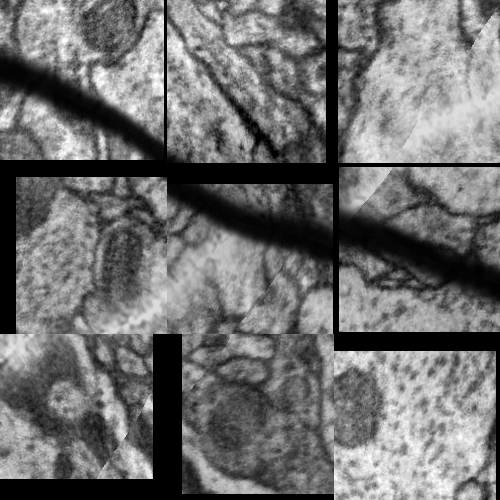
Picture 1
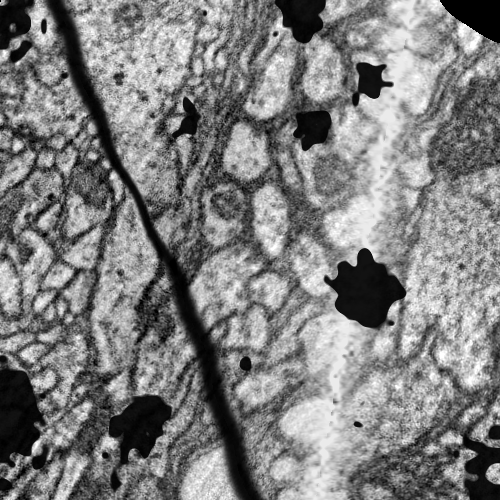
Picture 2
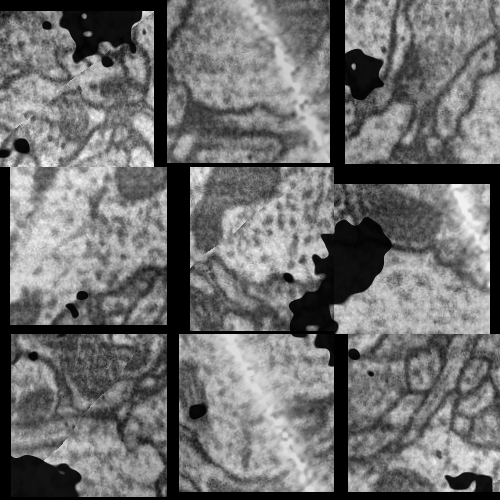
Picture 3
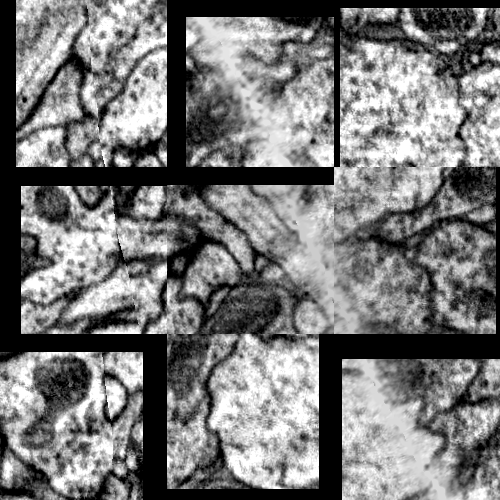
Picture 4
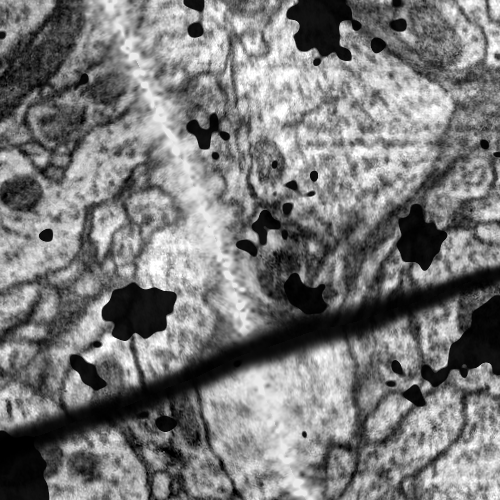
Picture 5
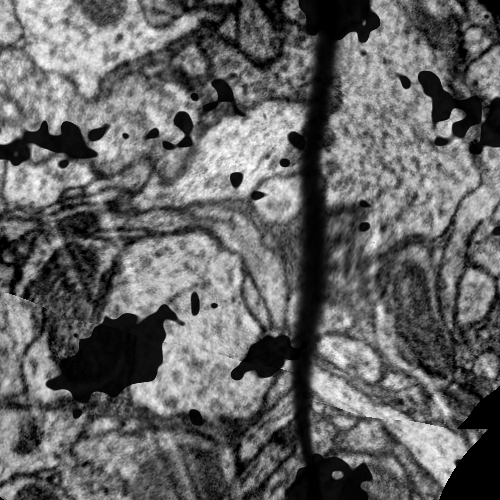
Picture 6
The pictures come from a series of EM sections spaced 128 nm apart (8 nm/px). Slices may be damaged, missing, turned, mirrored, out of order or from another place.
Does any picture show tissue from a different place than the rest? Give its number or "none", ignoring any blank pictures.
2

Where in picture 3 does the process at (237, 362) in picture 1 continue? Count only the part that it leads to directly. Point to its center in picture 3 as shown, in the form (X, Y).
(425, 368)

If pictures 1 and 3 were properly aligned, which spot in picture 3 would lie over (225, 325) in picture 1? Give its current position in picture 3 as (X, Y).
(8, 92)

